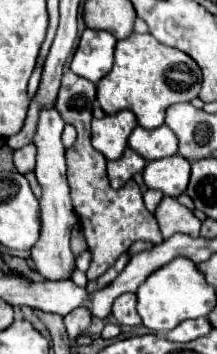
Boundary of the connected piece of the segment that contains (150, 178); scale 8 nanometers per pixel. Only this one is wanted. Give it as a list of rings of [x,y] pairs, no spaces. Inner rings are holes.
[[[176,154],[172,158],[162,158],[148,162],[144,168],[144,182],[152,190],[160,190],[166,196],[178,198],[188,188],[190,178],[190,162]]]

